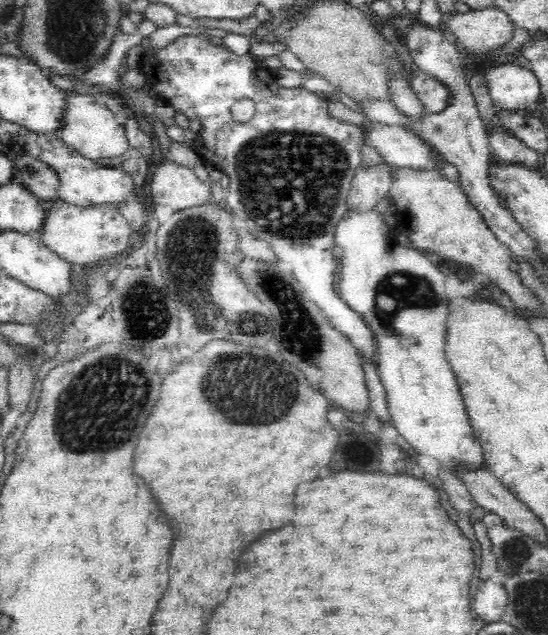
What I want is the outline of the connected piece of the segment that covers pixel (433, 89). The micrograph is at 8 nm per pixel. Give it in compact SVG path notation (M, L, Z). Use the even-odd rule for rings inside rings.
M420 76L414 92L421 101L424 114L444 111L452 99L452 90L434 76Z

